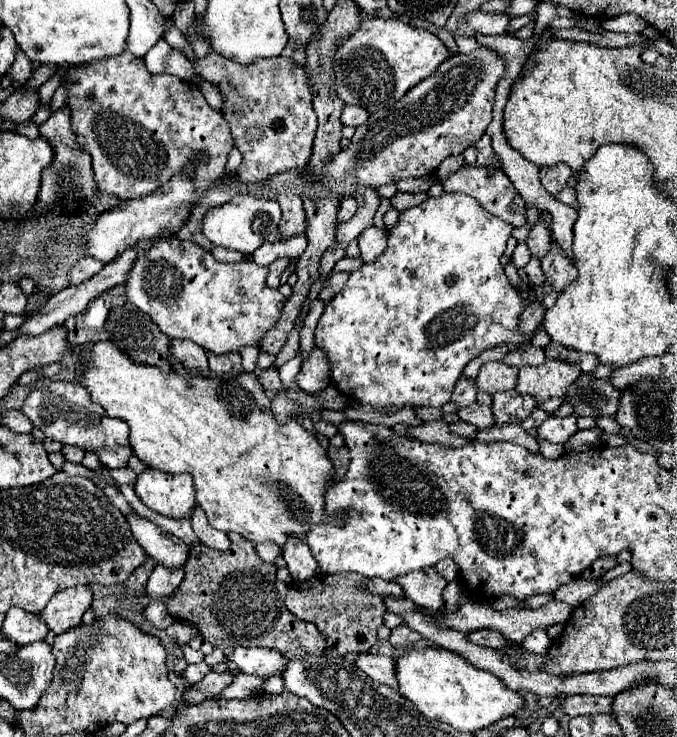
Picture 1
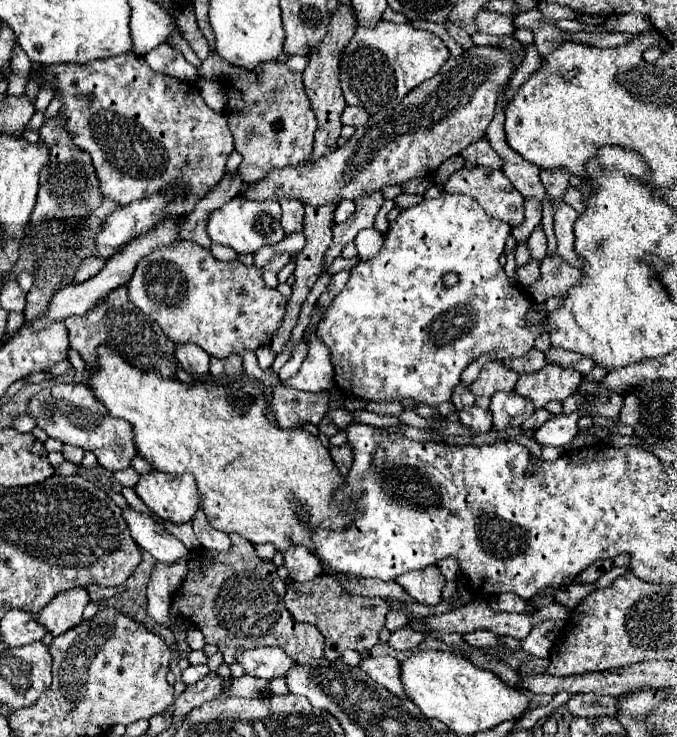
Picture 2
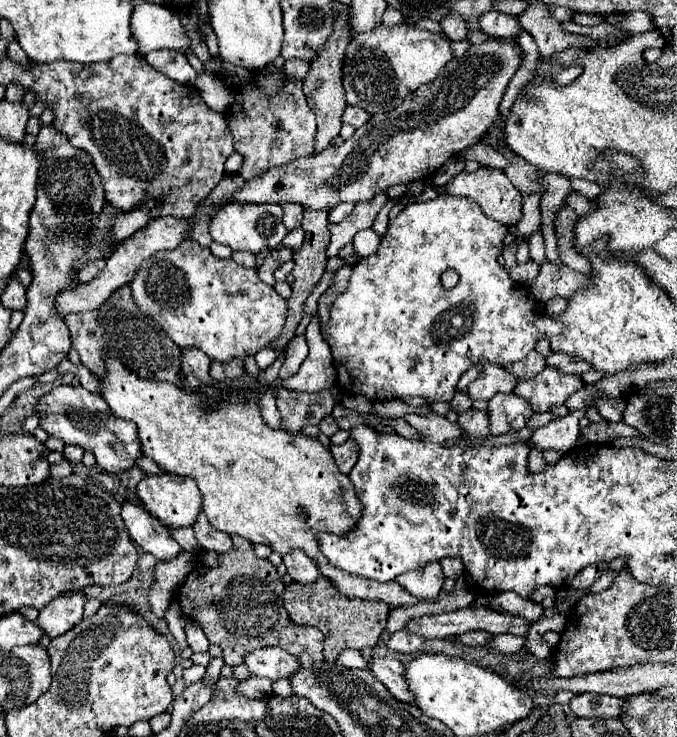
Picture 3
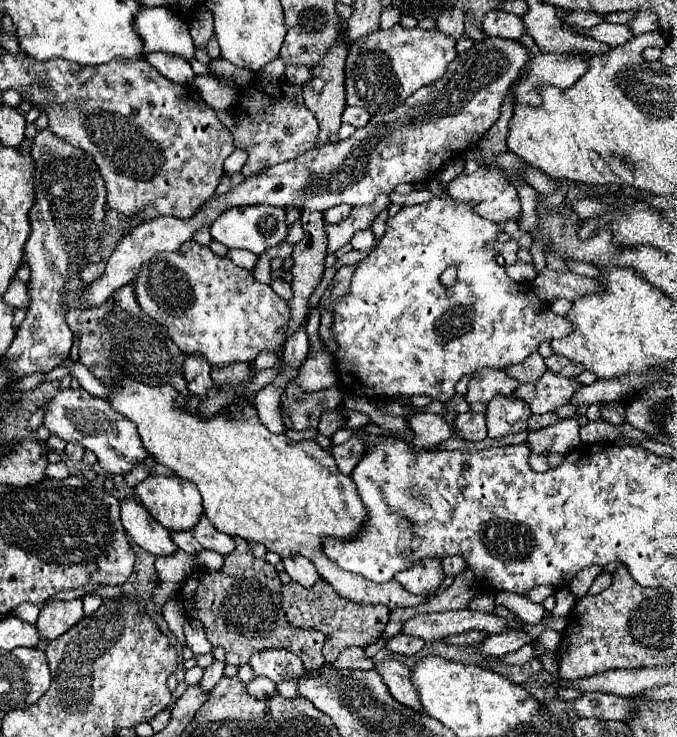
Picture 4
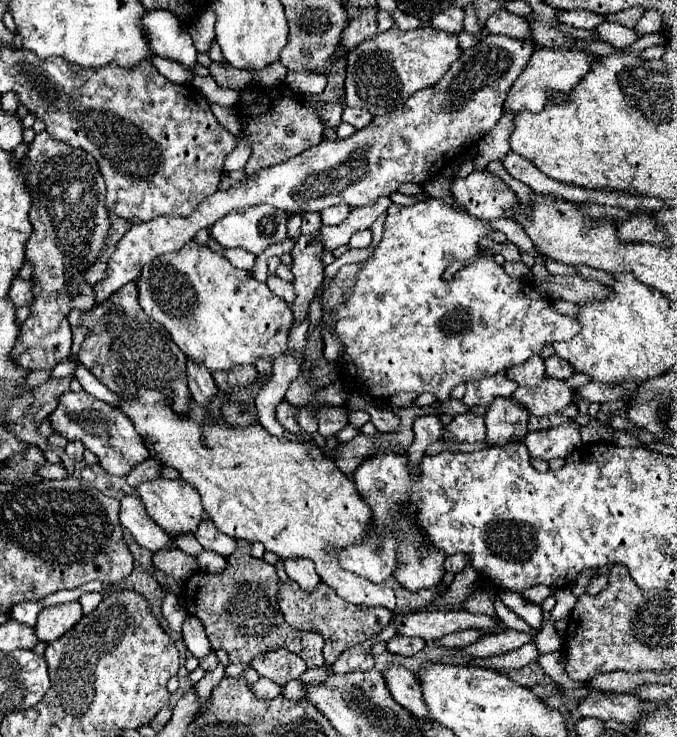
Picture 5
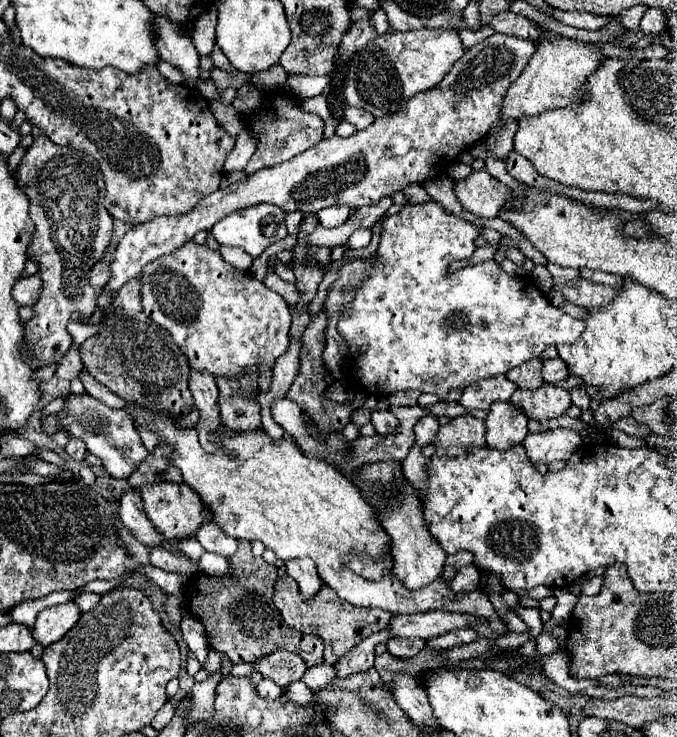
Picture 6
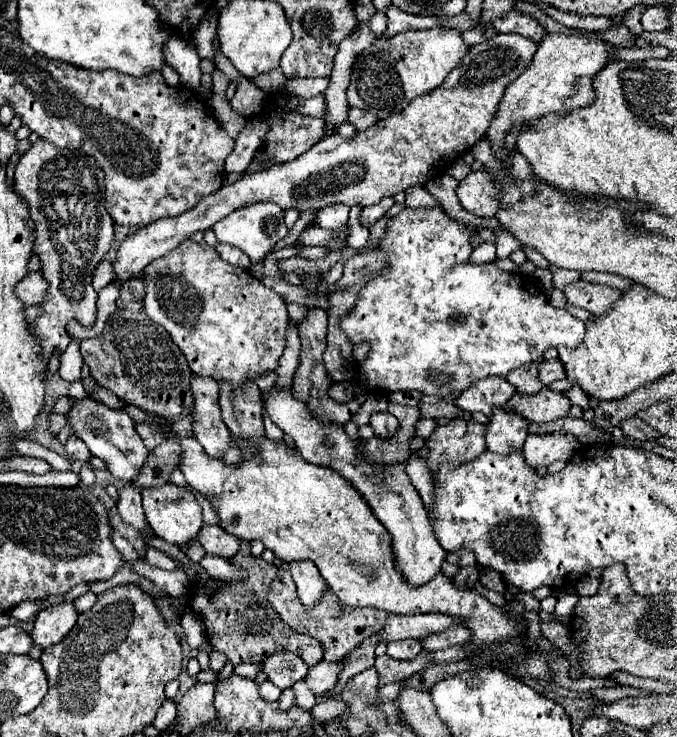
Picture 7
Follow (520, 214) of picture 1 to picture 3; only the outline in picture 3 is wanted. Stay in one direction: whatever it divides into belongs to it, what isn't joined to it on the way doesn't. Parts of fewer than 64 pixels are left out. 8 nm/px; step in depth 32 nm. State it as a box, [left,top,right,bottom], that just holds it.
[444,166,522,226]

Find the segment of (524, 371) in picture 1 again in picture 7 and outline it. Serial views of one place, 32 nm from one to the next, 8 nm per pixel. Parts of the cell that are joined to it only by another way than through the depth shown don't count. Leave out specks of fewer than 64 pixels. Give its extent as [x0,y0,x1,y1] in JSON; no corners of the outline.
[506,386,572,424]

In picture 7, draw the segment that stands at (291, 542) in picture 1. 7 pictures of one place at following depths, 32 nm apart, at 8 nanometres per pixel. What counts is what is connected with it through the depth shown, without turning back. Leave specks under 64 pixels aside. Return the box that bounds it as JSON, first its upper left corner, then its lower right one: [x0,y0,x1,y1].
[288,560,326,608]

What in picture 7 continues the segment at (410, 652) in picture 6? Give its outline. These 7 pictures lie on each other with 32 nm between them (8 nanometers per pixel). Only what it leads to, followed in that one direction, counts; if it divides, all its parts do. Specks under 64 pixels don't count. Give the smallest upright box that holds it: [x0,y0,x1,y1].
[388,640,422,660]

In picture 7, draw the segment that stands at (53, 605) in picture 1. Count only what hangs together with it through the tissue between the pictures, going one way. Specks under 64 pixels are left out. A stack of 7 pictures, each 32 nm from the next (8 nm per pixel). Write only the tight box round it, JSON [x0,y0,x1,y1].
[30,602,78,648]

